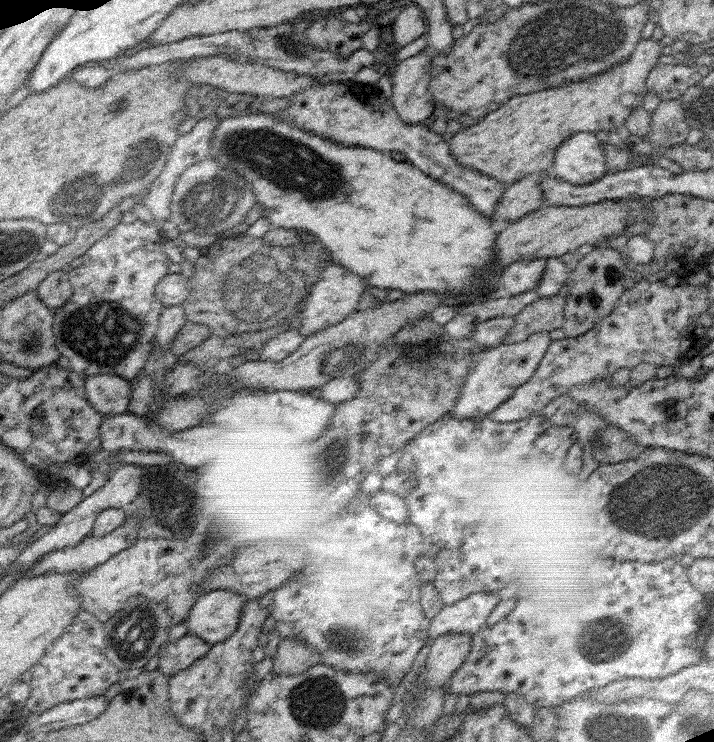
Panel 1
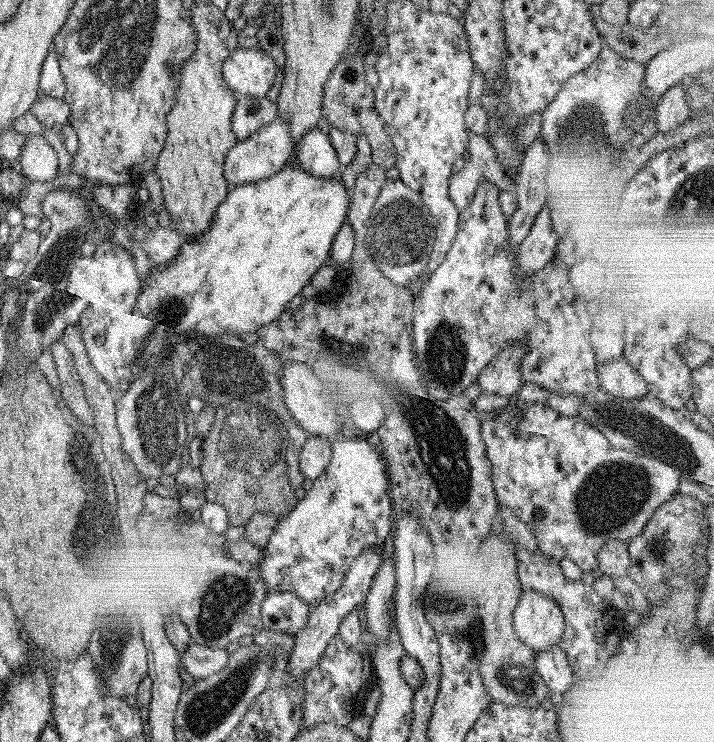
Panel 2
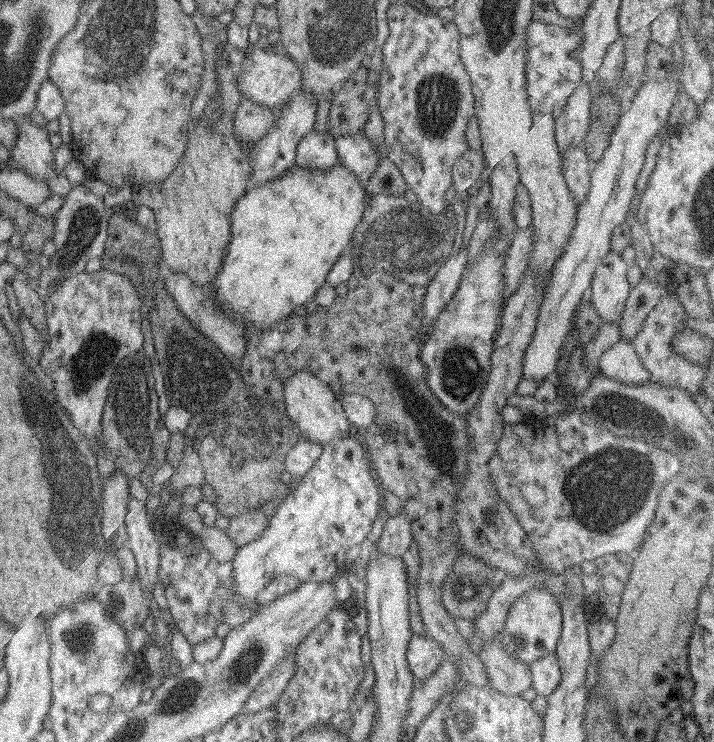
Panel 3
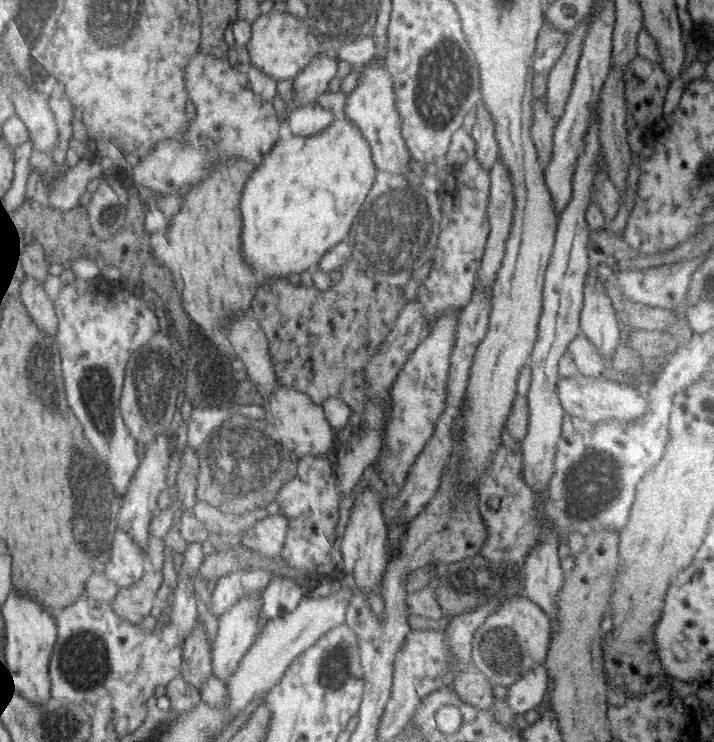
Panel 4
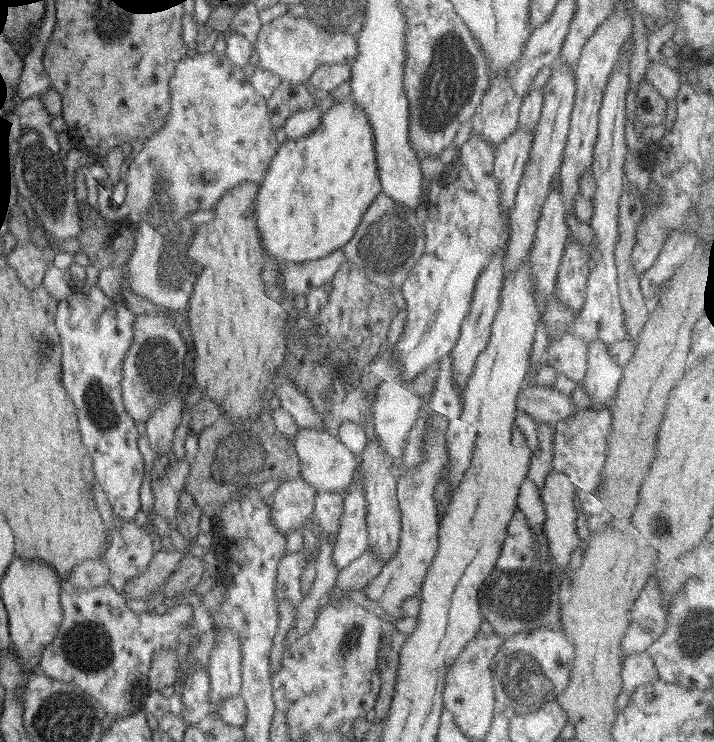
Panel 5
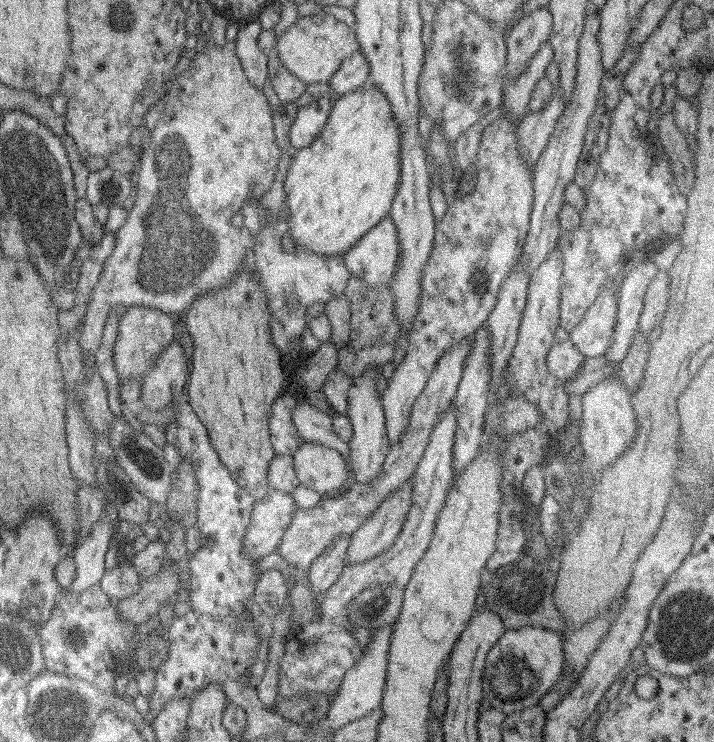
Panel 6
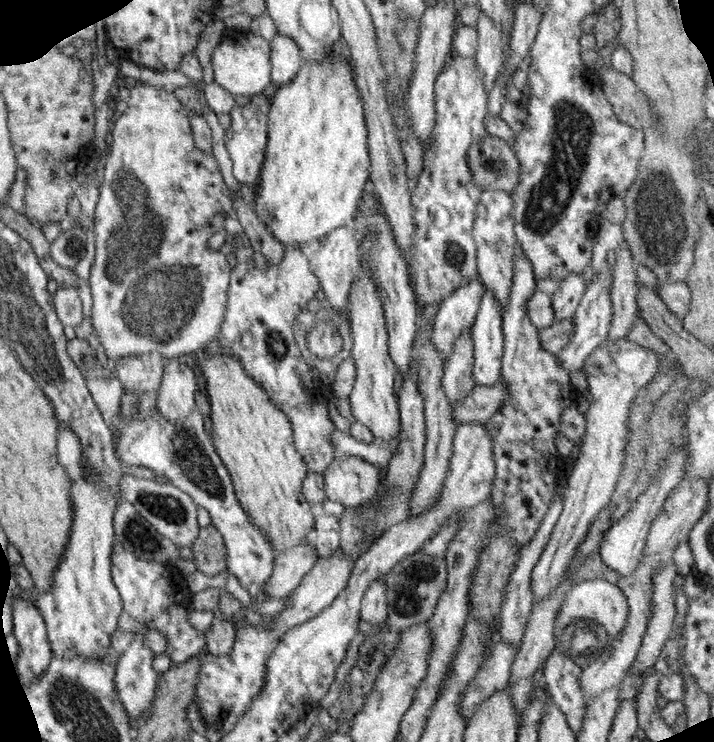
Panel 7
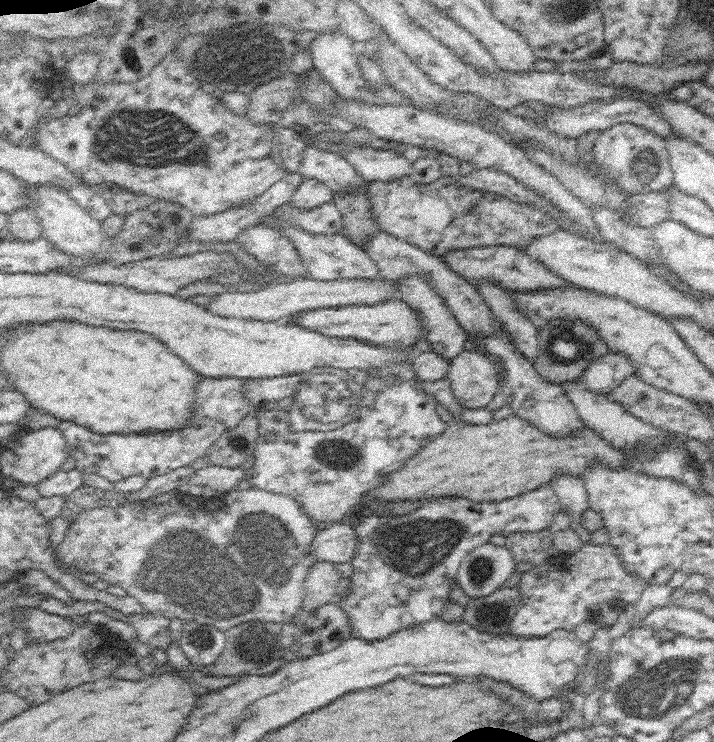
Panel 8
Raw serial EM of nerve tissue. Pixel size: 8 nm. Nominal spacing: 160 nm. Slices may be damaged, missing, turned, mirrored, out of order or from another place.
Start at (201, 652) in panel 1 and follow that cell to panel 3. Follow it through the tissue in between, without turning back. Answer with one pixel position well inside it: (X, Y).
(546, 672)

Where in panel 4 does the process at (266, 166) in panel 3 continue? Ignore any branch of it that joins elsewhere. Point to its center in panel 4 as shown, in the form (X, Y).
(312, 80)

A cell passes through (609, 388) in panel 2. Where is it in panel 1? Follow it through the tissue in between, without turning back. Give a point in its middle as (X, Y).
(448, 652)

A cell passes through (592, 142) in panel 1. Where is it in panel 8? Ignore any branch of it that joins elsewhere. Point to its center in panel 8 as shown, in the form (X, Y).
(32, 455)

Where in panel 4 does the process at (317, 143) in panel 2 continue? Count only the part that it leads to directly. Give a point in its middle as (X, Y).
(306, 120)

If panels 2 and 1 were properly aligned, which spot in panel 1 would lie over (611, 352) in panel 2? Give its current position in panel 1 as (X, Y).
(477, 610)

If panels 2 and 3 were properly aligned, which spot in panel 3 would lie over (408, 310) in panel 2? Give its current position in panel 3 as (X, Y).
(431, 304)

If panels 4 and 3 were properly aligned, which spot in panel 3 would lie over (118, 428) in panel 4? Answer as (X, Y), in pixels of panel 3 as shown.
(99, 424)

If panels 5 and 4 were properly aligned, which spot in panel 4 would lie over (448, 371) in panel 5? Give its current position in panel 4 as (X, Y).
(449, 363)

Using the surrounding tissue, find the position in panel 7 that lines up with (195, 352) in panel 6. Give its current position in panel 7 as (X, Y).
(195, 392)

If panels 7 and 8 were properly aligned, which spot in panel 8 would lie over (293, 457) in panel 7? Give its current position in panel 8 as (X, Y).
(437, 443)

